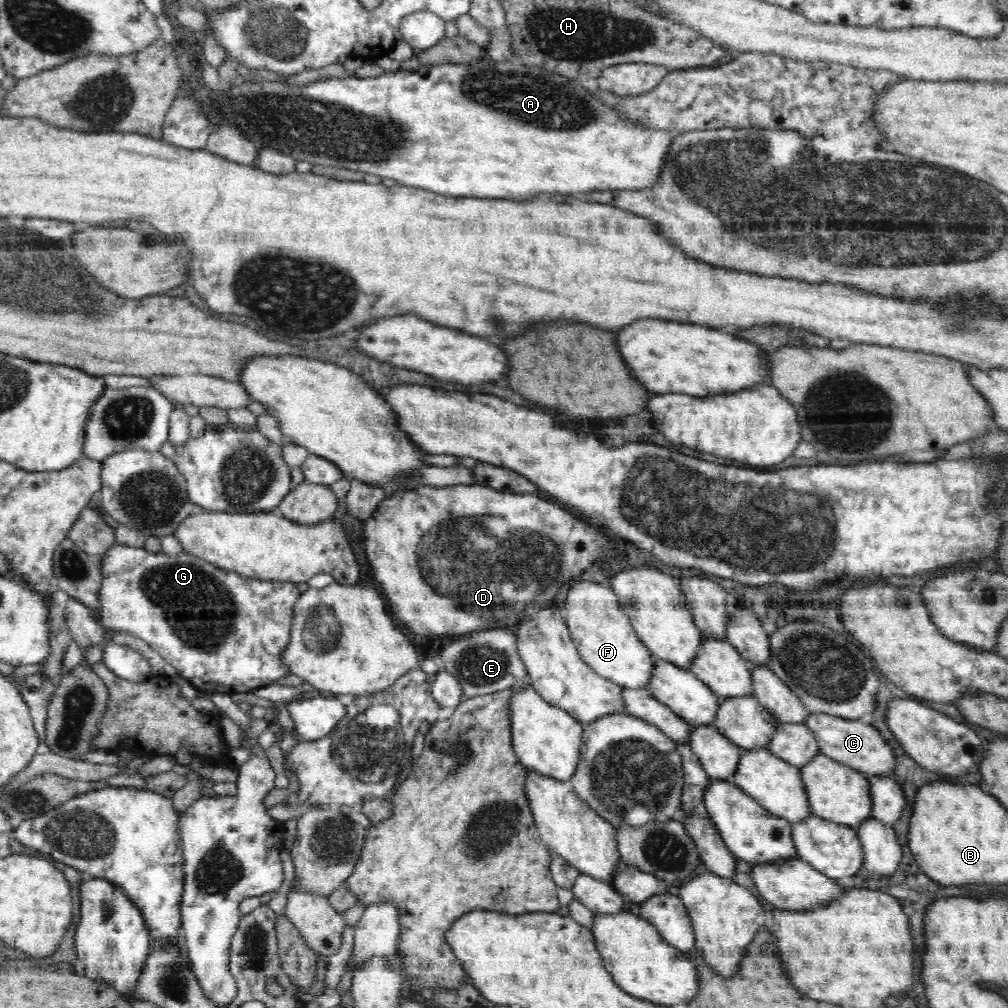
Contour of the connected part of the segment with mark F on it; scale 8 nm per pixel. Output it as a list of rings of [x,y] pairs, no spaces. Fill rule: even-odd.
[[[598,582],[571,583],[565,609],[567,627],[579,655],[600,675],[630,689],[648,687],[653,673],[653,654],[638,638],[629,616],[621,609],[611,586]]]

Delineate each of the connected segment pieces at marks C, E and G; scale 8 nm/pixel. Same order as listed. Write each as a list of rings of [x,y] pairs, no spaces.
[[[810,713],[804,723],[814,733],[815,740],[817,741],[822,755],[828,756],[838,763],[845,764],[846,767],[855,769],[868,778],[870,776],[894,776],[894,768],[896,768],[894,749],[884,741],[879,730],[872,724],[865,724],[859,719],[848,720],[839,716],[827,715],[824,713]]]
[[[486,629],[459,636],[442,648],[439,657],[445,671],[461,684],[463,699],[500,692],[528,678],[524,661],[518,654],[517,636],[506,629]]]
[[[118,543],[113,545],[100,562],[103,579],[99,590],[99,601],[101,604],[99,621],[107,632],[126,632],[130,633],[130,635],[142,637],[142,640],[150,644],[158,652],[158,655],[176,669],[178,675],[185,678],[197,691],[202,693],[226,693],[232,695],[238,694],[238,692],[251,692],[255,688],[274,684],[282,676],[291,674],[289,668],[282,664],[281,656],[291,639],[294,605],[301,595],[294,583],[260,580],[254,577],[242,576],[237,572],[222,570],[215,564],[186,552],[178,554],[178,556],[168,556],[162,552],[148,552],[144,548],[134,548]]]

